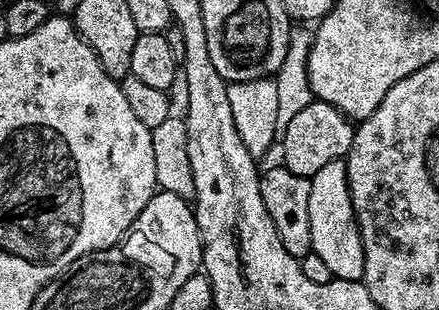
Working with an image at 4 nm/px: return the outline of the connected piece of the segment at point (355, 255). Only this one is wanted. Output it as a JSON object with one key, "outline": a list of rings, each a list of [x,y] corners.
{"outline":[[[344,159],[330,161],[311,177],[310,185],[310,237],[312,254],[322,257],[330,268],[333,279],[360,281],[364,278],[364,246],[360,226],[356,223],[356,210],[348,188],[348,165]]]}

